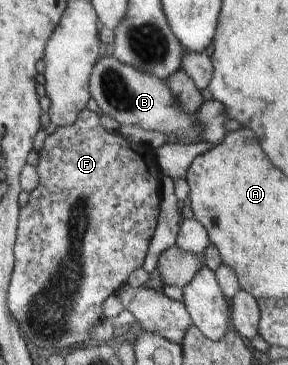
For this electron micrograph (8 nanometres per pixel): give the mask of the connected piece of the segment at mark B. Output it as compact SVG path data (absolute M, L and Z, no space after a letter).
M114 55L102 58L91 73L91 93L101 111L115 119L119 125L136 125L140 129L158 131L168 135L166 144L188 145L199 141L199 124L194 114L186 113L169 92L168 86L156 76L121 64Z

